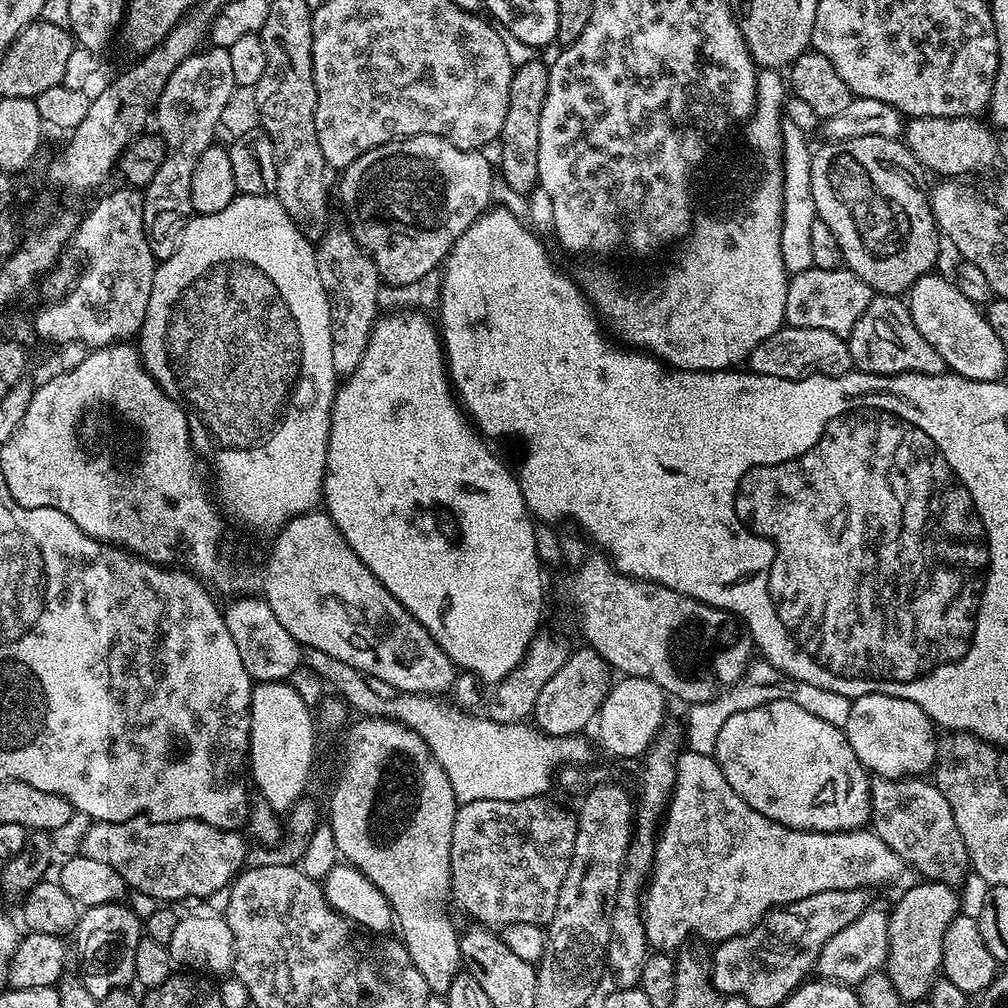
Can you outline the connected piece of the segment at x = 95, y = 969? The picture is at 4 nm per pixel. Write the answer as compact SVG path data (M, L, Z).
M127 903L103 904L102 906L90 906L83 909L76 917L74 937L76 936L76 948L74 944L74 956L80 959L80 972L78 979L81 984L90 990L90 994L96 1000L102 1000L106 994L118 989L127 989L136 979L134 974L134 950L142 938L142 920L132 908L127 908Z

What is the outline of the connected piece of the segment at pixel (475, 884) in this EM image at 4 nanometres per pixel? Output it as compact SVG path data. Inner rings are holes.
M540 795L522 798L518 801L474 801L457 807L454 830L450 838L450 874L452 875L450 896L453 901L456 899L476 919L473 921L484 926L503 926L514 922L530 922L544 926L551 920L554 906L558 906L558 890L562 890L562 878L566 878L566 870L570 866L570 854L574 850L576 818L571 811L568 813L562 805L555 804L554 801L548 799L547 795Z

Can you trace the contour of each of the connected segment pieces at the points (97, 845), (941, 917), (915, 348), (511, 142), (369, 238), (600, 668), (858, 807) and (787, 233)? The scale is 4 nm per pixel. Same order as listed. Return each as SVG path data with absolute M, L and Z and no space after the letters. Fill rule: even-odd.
M138 815L121 824L89 823L86 834L79 842L78 852L86 858L98 858L98 862L106 862L106 866L114 866L133 893L153 896L156 902L176 902L172 900L184 900L187 896L212 896L229 887L245 867L244 859L250 856L250 848L248 852L248 844L240 835L239 831L215 828L201 820L154 820Z
M937 880L917 882L913 888L905 888L899 893L900 901L887 913L889 950L886 971L890 982L894 982L894 990L898 990L900 999L905 1002L923 1001L938 978L948 924L962 912L956 892L955 887L940 884Z
M873 295L870 306L854 322L854 330L846 338L852 368L858 372L869 372L879 376L900 376L903 372L918 374L938 374L945 371L944 359L941 358L918 334L914 326L914 318L910 314L907 303L900 296Z
M533 58L522 67L515 69L510 82L510 106L506 110L506 122L500 131L498 149L500 148L500 168L498 164L498 176L506 182L510 189L521 194L528 194L531 188L538 184L538 122L542 118L542 106L546 102L546 90L548 89L549 65L543 64L540 58Z
M418 134L417 136L408 136L405 140L395 140L389 144L378 146L374 150L370 150L366 154L362 154L362 158L358 158L348 168L343 169L340 180L340 204L344 208L348 208L352 204L352 209L348 212L347 227L350 229L352 236L360 244L360 249L371 258L374 266L378 270L381 281L385 284L404 284L416 283L428 271L437 270L447 261L448 254L453 246L458 242L458 238L462 233L470 227L475 220L483 216L491 200L491 184L494 179L494 168L488 165L488 160L484 157L483 151L467 152L458 146L454 146L446 138L435 136L434 134Z
M580 646L577 652L575 649L568 655L562 670L558 670L558 674L554 674L554 678L550 678L550 682L546 682L546 686L542 686L542 690L538 693L538 698L532 707L531 719L534 721L535 727L546 735L562 736L583 733L588 728L586 727L587 724L591 720L595 721L597 719L613 683L614 672L613 669L609 668L608 663L593 648Z
M775 700L726 718L726 726L718 730L714 759L742 802L782 826L803 832L855 832L869 823L870 776L854 754L843 728L822 722L822 718L794 702Z
M788 118L781 119L780 134L784 143L780 151L780 170L784 176L780 245L782 246L784 269L789 274L795 274L812 267L810 226L814 226L814 222L818 218L814 206L814 190L810 186L810 166L814 150L812 146L808 146L808 140L804 137L803 130Z

